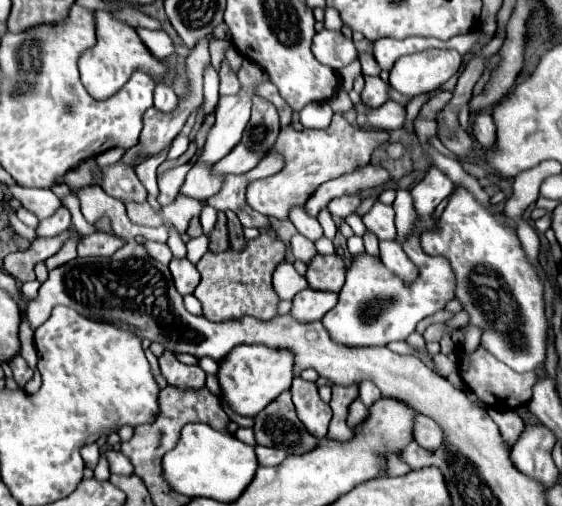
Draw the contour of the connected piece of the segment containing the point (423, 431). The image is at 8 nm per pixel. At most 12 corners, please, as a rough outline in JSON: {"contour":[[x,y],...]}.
{"contour":[[415,414],[413,440],[437,450],[443,432],[431,418]]}

